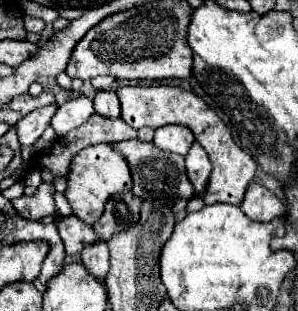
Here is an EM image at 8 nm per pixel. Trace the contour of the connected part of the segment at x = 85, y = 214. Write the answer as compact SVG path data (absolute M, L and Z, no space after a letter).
M103 142L103 144L87 146L79 154L75 154L69 176L67 176L65 196L75 216L91 226L95 218L103 214L103 206L107 198L111 198L111 194L121 194L123 190L131 190L131 188L133 188L133 178L131 178L131 168L127 166L127 160L123 158L123 154L115 150L113 144Z

